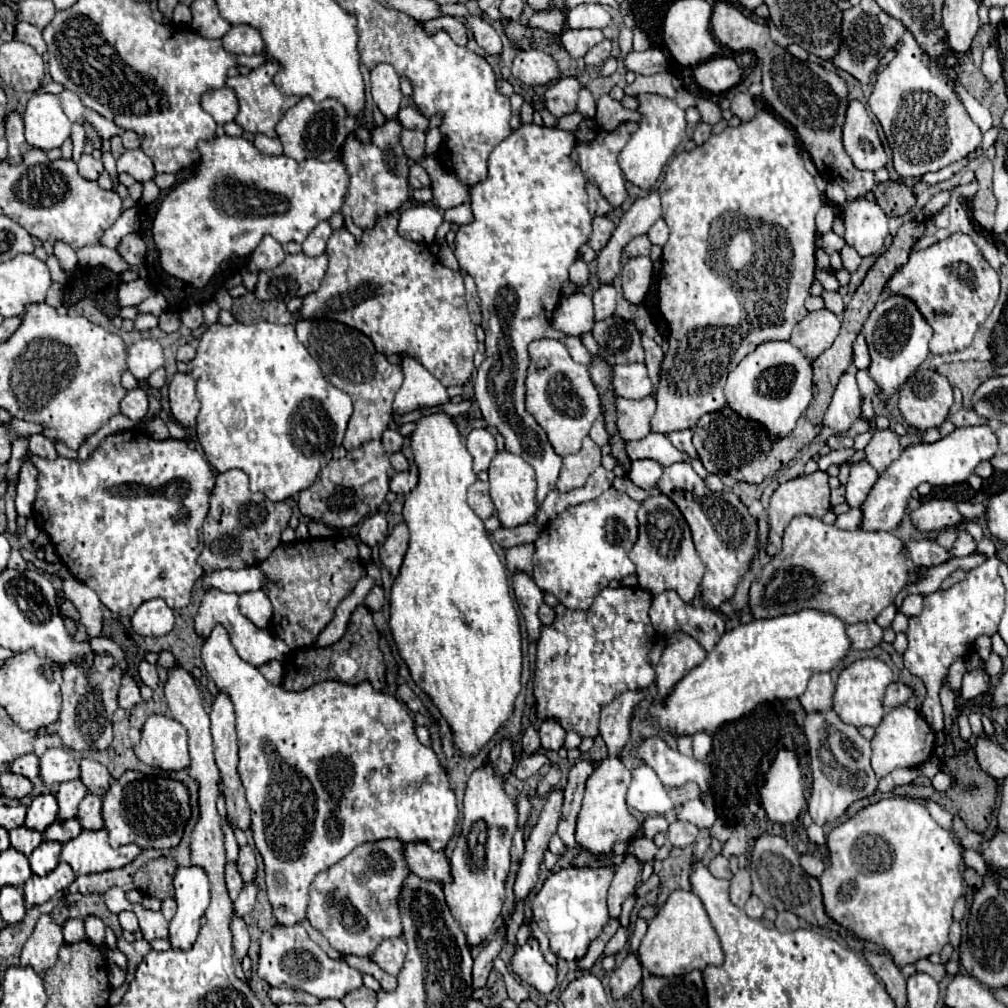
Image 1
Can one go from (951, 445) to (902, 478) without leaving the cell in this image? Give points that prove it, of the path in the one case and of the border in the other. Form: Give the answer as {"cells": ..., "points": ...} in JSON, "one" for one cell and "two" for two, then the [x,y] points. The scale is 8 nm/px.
{"cells":"one","points":[[927,469]]}

